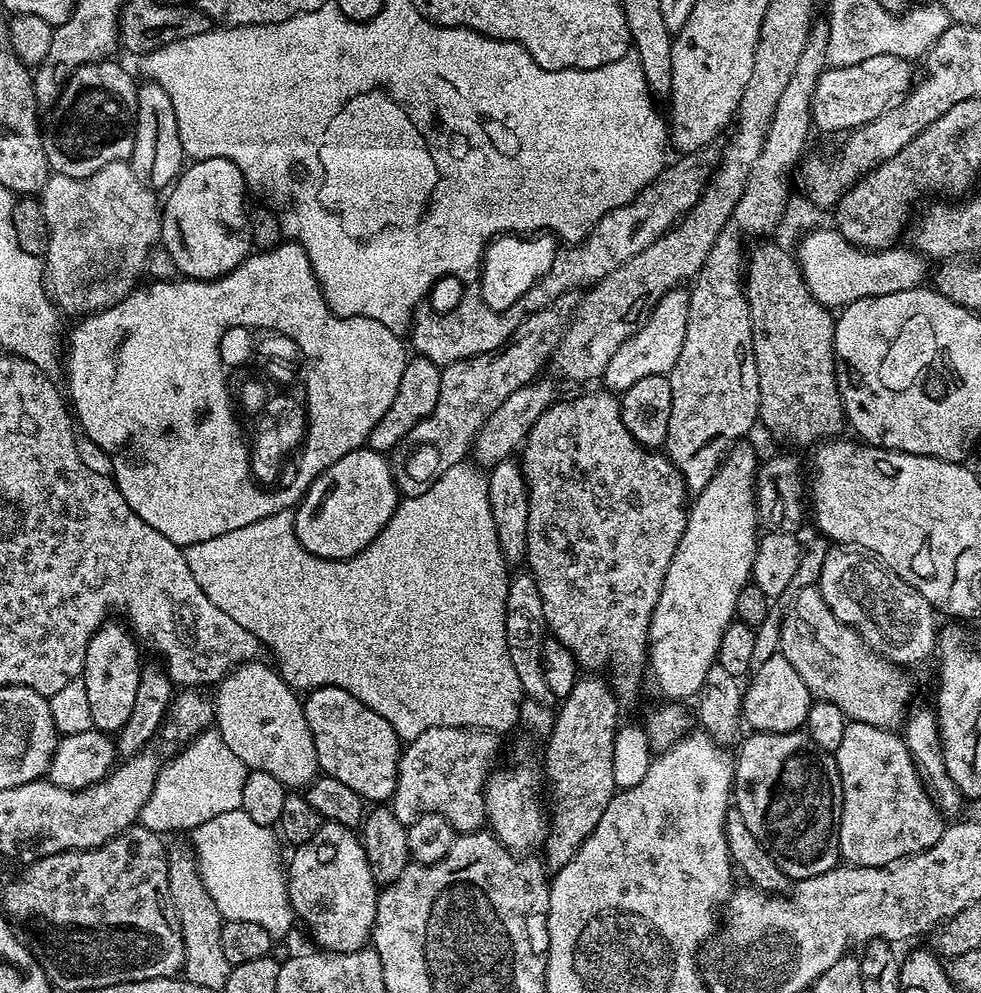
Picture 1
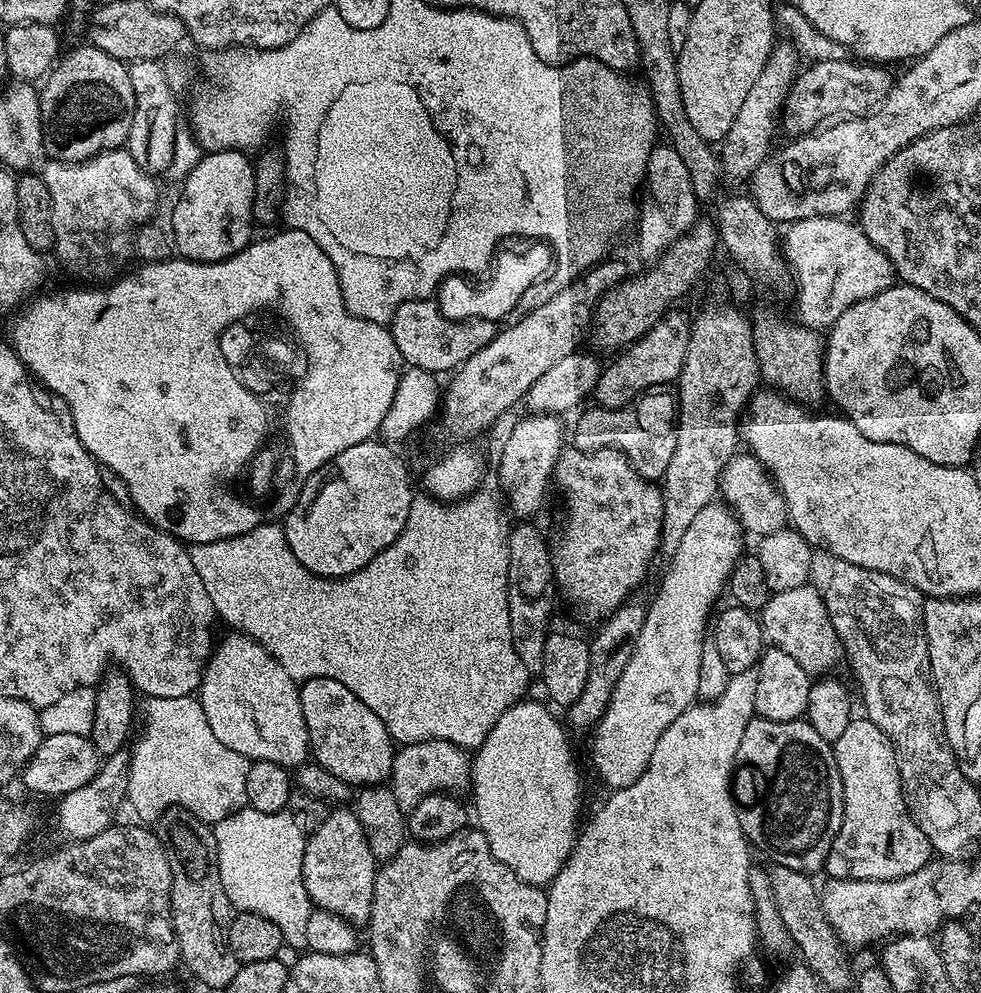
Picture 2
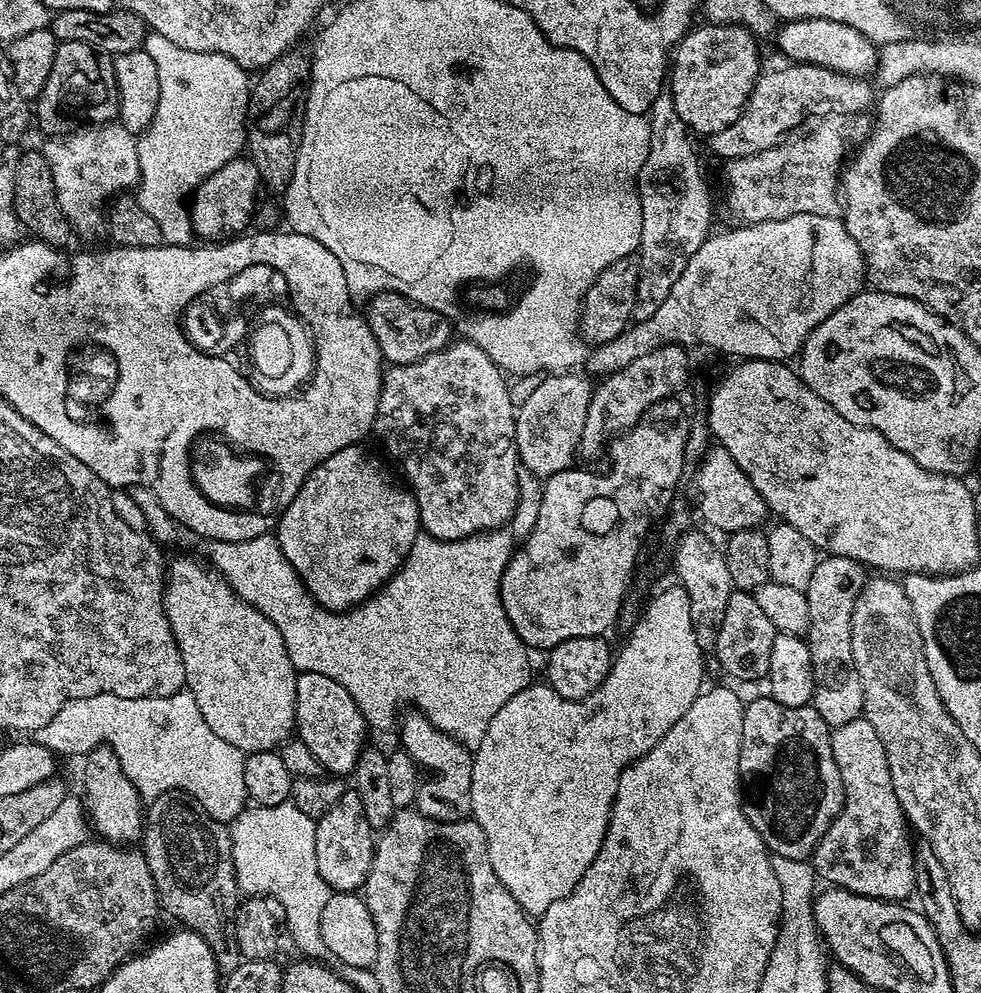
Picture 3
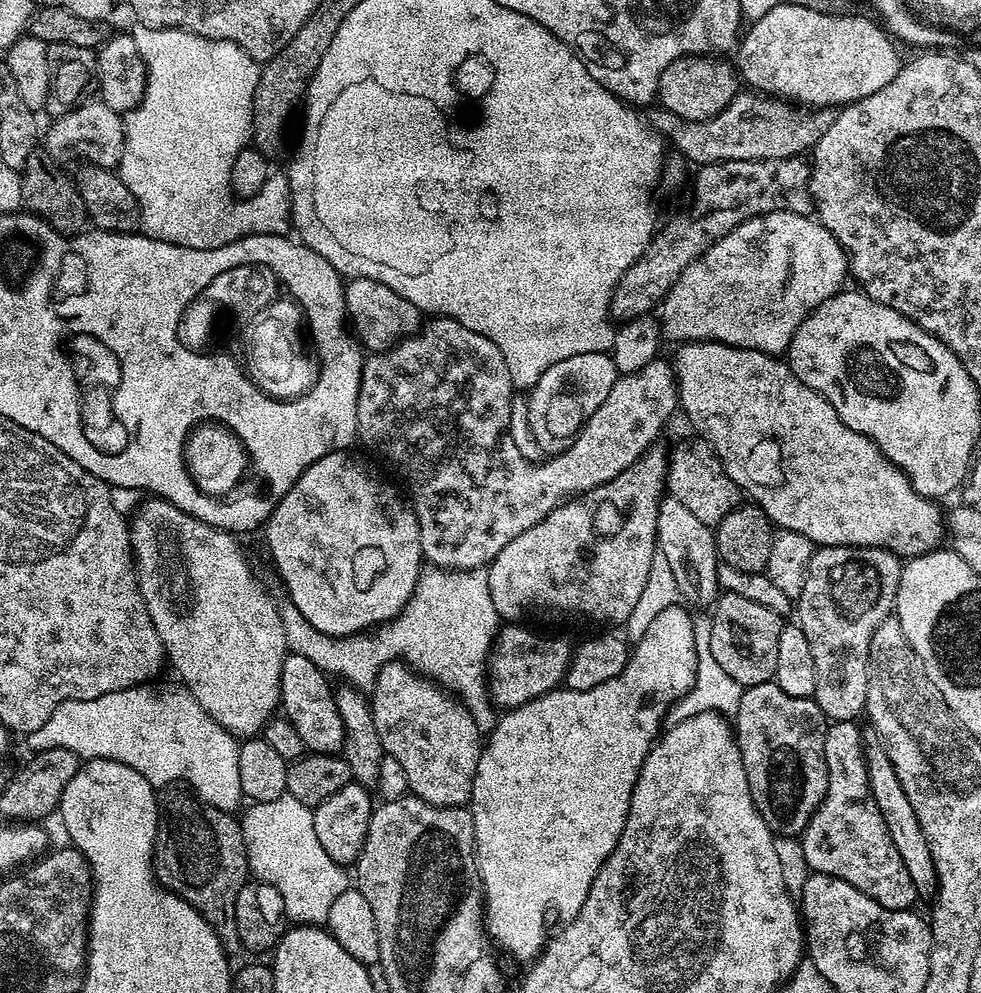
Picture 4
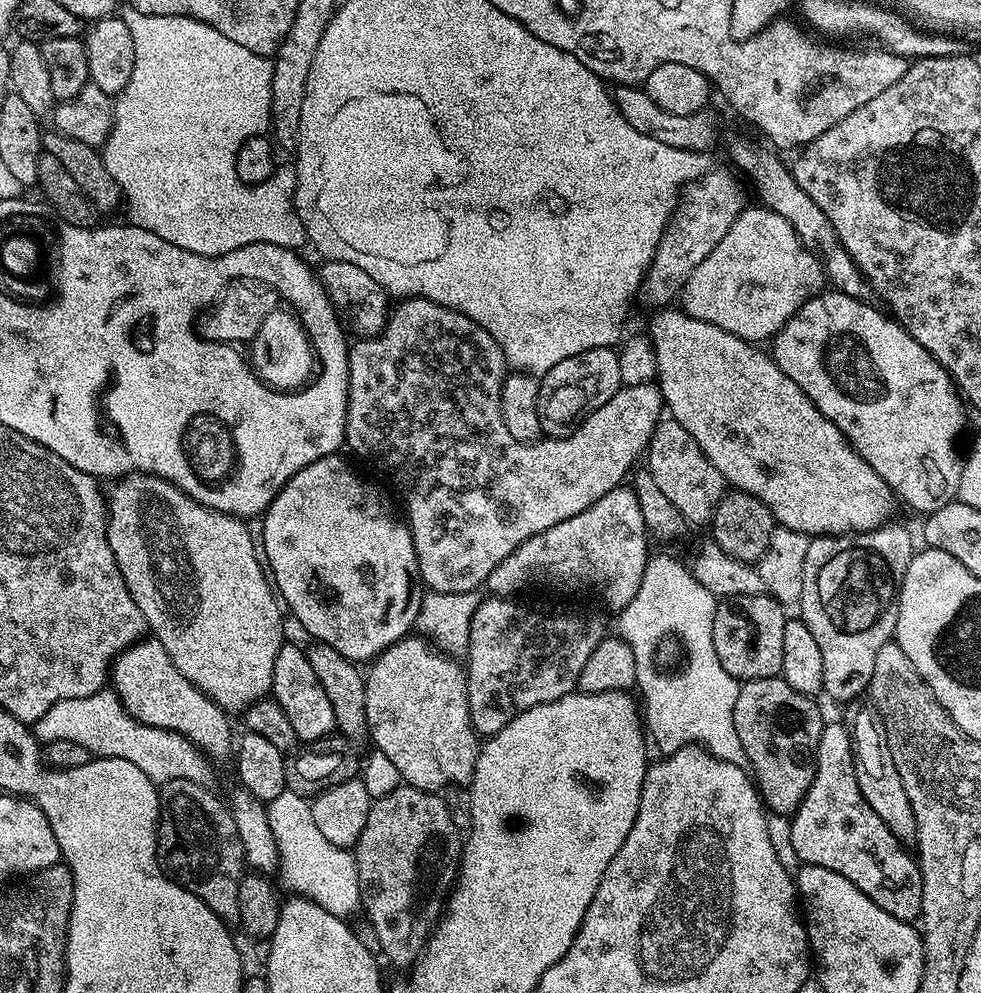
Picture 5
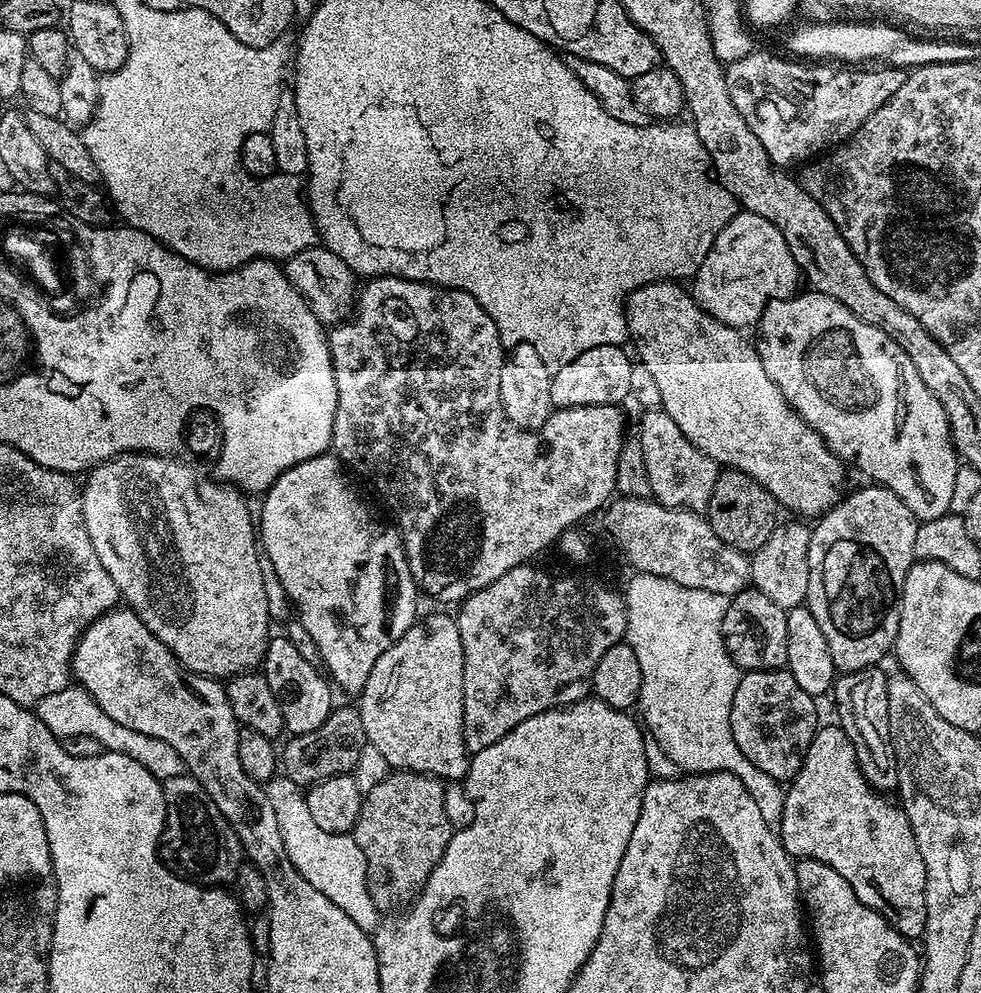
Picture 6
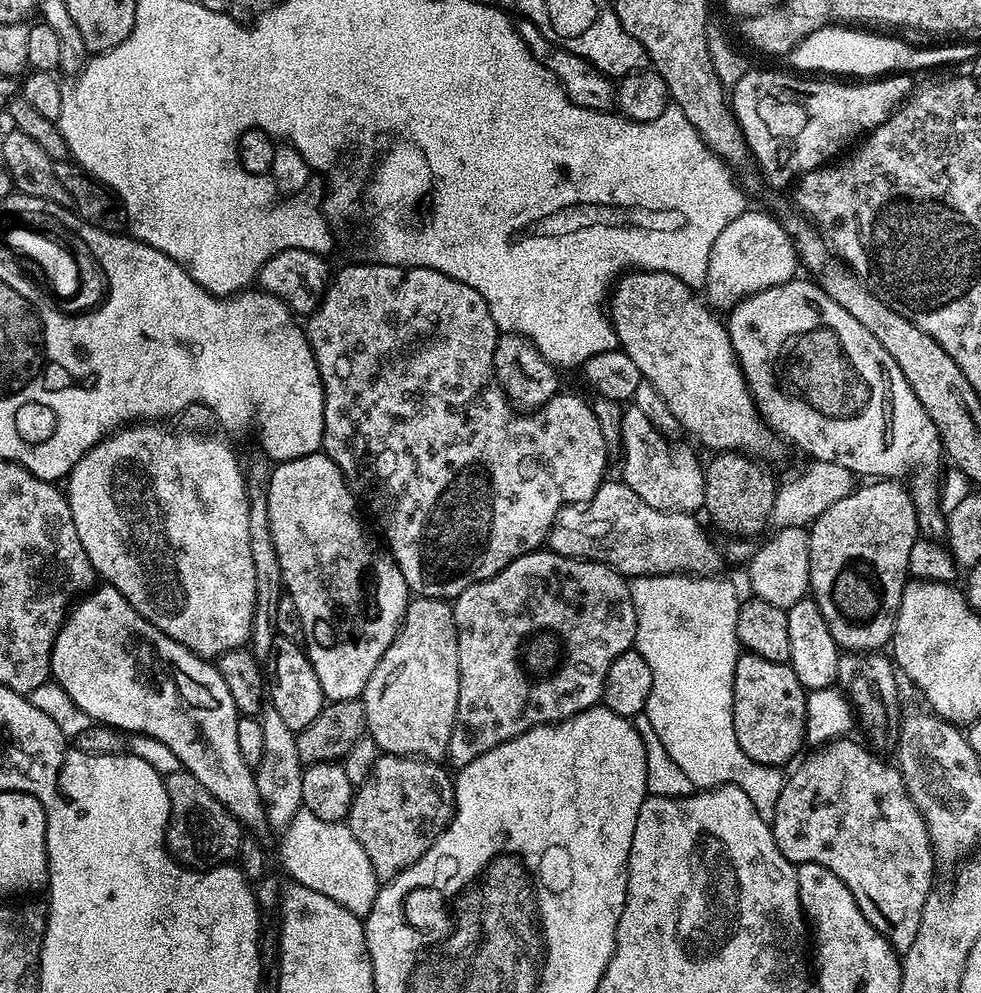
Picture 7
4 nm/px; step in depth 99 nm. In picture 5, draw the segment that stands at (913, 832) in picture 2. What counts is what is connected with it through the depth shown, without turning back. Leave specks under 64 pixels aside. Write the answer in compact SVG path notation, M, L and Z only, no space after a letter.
M825 723L814 753L812 784L804 796L804 801L791 817L791 821L794 850L800 861L814 866L826 866L826 870L834 870L838 874L850 878L850 882L854 882L854 886L858 886L858 890L862 890L862 894L866 894L866 898L870 898L875 904L882 906L882 910L894 914L894 918L912 922L915 921L915 916L917 919L921 915L920 865L914 859L913 853L911 856L904 849L907 847L901 840L894 838L894 834L890 834L886 822L882 822L882 818L878 818L878 814L874 814L874 810L870 810L870 802L866 802L862 798L862 794L858 790L856 761L852 759L852 734L845 725L843 728L840 724Z

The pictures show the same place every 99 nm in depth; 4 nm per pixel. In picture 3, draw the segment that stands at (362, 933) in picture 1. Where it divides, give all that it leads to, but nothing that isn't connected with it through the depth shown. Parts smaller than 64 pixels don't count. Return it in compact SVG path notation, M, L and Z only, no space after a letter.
M346 790L334 805L334 810L316 821L316 872L322 874L325 885L333 893L353 892L363 889L372 865L374 829L362 808L362 798L355 790Z

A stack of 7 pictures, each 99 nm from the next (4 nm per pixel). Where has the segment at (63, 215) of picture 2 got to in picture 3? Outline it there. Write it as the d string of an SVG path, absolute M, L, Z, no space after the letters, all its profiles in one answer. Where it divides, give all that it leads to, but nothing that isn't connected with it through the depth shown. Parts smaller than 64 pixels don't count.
M113 122L111 124L97 124L95 126L84 126L76 133L65 135L63 138L48 138L43 141L42 151L46 162L50 166L50 174L54 174L54 190L58 194L58 206L62 206L62 212L64 217L68 220L68 223L72 225L73 229L79 230L80 228L84 232L88 232L91 228L103 229L106 224L106 209L109 207L110 201L129 190L135 189L140 183L140 167L138 166L138 146L136 145L137 137L130 130L126 130L123 124L119 122Z

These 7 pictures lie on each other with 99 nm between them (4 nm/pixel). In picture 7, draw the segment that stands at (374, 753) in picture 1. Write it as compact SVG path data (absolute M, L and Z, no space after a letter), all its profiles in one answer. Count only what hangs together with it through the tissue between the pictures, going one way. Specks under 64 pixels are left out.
M277 634L262 672L266 677L267 703L274 710L278 710L282 722L286 722L292 732L306 730L306 726L310 726L310 722L318 718L326 703L322 686L318 683L318 674L314 674L314 666L307 651L301 645L295 644L289 636Z

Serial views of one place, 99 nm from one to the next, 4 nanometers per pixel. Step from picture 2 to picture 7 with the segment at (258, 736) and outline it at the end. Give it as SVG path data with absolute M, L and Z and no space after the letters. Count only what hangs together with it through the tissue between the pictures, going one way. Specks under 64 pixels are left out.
M136 422L101 438L92 450L84 455L83 460L79 460L72 467L66 477L68 505L74 518L74 530L78 530L78 542L82 542L82 550L86 550L86 558L90 558L97 577L107 587L118 589L132 603L134 610L138 610L142 618L158 626L162 634L174 638L174 642L186 646L191 652L197 652L202 657L215 658L223 652L245 647L252 634L254 593L250 562L250 518L246 507L246 472L243 467L239 468L240 464L231 452L231 446L223 440L223 435L203 436L200 432L194 432L191 436L172 436L171 430L163 428L164 426L160 422Z

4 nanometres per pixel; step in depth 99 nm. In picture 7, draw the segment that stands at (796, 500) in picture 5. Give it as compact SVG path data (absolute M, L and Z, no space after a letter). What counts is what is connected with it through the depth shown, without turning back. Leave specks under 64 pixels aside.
M629 270L616 281L610 292L610 319L616 332L617 345L634 360L643 379L658 390L670 406L677 425L690 432L700 444L717 452L742 452L753 458L772 456L779 450L781 441L764 422L756 408L752 392L732 349L725 321L695 291L674 274Z

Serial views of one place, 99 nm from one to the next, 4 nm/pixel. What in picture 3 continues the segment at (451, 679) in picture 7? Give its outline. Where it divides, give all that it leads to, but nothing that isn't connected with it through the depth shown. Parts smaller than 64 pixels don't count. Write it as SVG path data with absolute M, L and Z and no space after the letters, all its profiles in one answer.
M411 715L399 721L399 747L407 752L418 766L424 767L425 764L430 771L436 772L417 788L414 801L415 811L438 822L458 822L469 819L472 815L470 774L472 773L473 753L465 744L458 743L452 736L435 728L425 716Z

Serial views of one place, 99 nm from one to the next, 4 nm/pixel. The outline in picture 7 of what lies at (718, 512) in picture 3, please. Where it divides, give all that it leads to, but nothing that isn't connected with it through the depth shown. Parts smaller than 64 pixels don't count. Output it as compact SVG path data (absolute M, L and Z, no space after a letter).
M635 406L623 409L621 418L621 442L624 450L624 476L622 483L630 486L646 506L663 512L686 512L696 514L704 506L705 465L692 452L679 452L672 448L667 435L654 427L650 418Z

